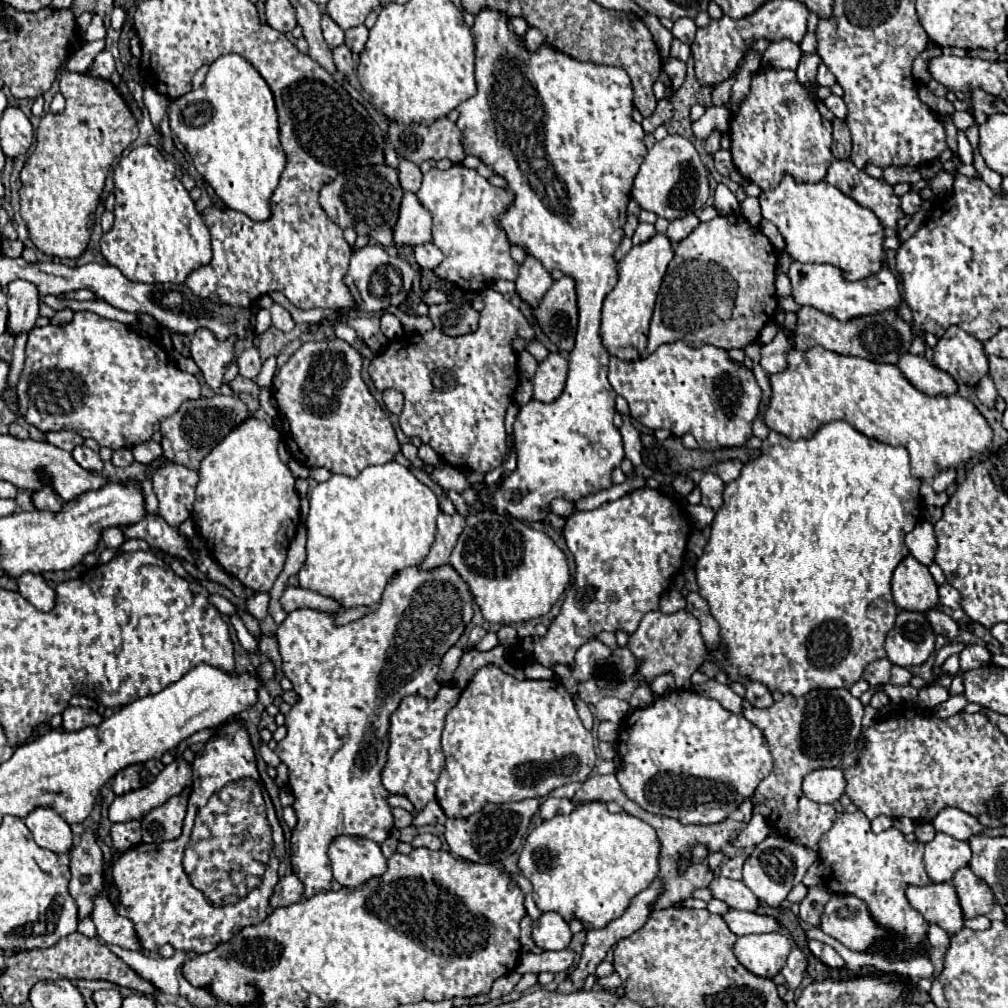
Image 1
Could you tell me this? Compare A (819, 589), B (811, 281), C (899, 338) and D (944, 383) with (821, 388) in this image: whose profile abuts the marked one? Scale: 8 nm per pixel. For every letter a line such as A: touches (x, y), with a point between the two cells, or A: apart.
A: touches (859, 432)
B: apart
C: touches (844, 354)
D: touches (917, 388)

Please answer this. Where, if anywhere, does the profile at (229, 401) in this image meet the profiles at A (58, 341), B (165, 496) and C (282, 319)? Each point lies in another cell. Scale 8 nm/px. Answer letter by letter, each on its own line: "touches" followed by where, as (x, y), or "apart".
A: touches (177, 410)
B: touches (184, 466)
C: apart

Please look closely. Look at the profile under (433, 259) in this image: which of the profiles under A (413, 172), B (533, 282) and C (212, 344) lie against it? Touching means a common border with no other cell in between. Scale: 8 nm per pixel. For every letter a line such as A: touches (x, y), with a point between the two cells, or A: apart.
A: apart
B: apart
C: apart

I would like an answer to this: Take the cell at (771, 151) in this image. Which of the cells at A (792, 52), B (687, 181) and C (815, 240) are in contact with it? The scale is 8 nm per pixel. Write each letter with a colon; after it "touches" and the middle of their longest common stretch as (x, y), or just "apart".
A: touches (777, 69)
B: apart
C: touches (794, 181)

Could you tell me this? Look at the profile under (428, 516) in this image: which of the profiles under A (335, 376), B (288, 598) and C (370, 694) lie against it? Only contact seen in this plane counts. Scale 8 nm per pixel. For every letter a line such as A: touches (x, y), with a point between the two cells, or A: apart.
A: touches (362, 470)
B: touches (322, 595)
C: touches (391, 580)

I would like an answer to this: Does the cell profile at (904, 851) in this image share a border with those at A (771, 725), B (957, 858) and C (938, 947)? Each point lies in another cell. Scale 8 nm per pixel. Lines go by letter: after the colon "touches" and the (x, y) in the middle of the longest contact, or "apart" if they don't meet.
A: touches (826, 832)
B: touches (924, 864)
C: touches (927, 933)

